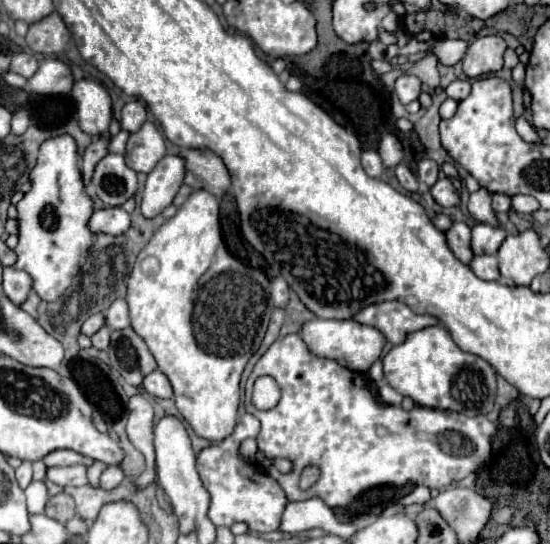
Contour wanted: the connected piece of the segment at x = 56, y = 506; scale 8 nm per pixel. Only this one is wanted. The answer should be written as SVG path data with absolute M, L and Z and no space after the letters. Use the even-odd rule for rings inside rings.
M57 493L57 495L53 495L49 499L45 513L49 517L61 521L61 523L67 523L67 521L71 521L75 517L75 501L67 493Z

